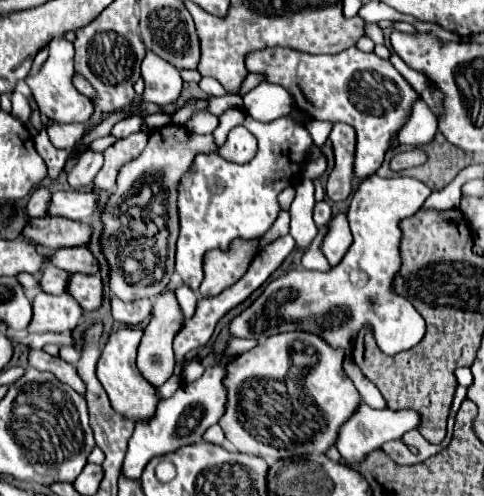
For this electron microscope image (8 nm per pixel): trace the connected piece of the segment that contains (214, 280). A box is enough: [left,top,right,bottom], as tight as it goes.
[199,240,257,298]

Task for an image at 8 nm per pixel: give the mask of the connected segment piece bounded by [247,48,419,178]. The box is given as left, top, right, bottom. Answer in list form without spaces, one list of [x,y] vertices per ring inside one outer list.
[[[265,48],[247,56],[247,70],[263,72],[269,82],[285,86],[295,94],[297,106],[309,116],[351,124],[359,134],[355,158],[357,178],[371,176],[383,164],[385,152],[393,146],[397,130],[405,124],[413,102],[419,98],[413,86],[389,60],[383,60],[373,52],[361,52],[359,48],[349,48],[333,56],[311,56],[291,48]]]

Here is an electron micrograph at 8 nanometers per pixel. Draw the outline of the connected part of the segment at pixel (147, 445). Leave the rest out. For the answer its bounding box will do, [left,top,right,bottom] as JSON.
[123,352,229,478]

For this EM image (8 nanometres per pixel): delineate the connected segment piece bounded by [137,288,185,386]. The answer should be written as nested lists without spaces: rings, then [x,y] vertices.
[[[163,290],[157,298],[155,298],[155,306],[153,306],[153,314],[151,314],[151,322],[147,324],[147,328],[143,330],[143,338],[139,344],[139,352],[137,352],[137,368],[143,374],[145,380],[149,380],[153,386],[161,386],[171,374],[173,374],[173,338],[177,334],[177,330],[181,330],[185,316],[181,314],[181,308],[177,306],[177,298],[173,294],[173,290]]]

